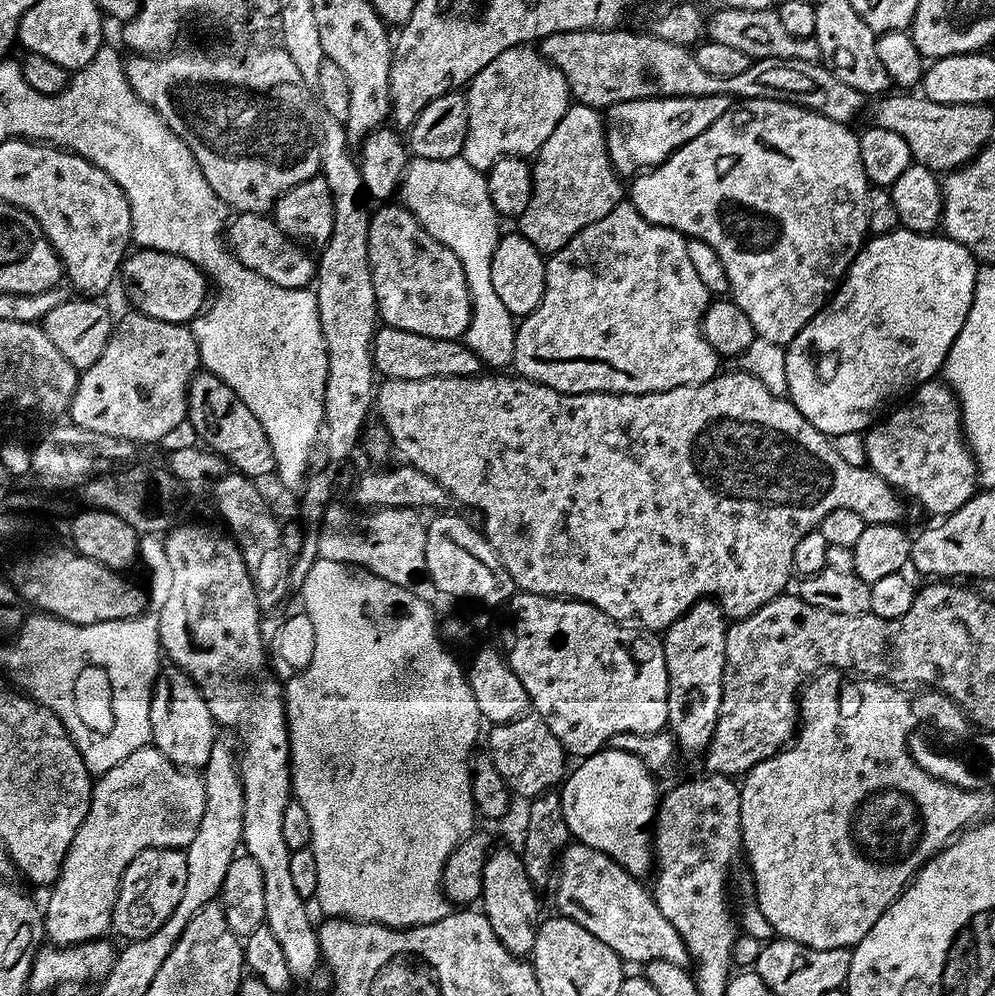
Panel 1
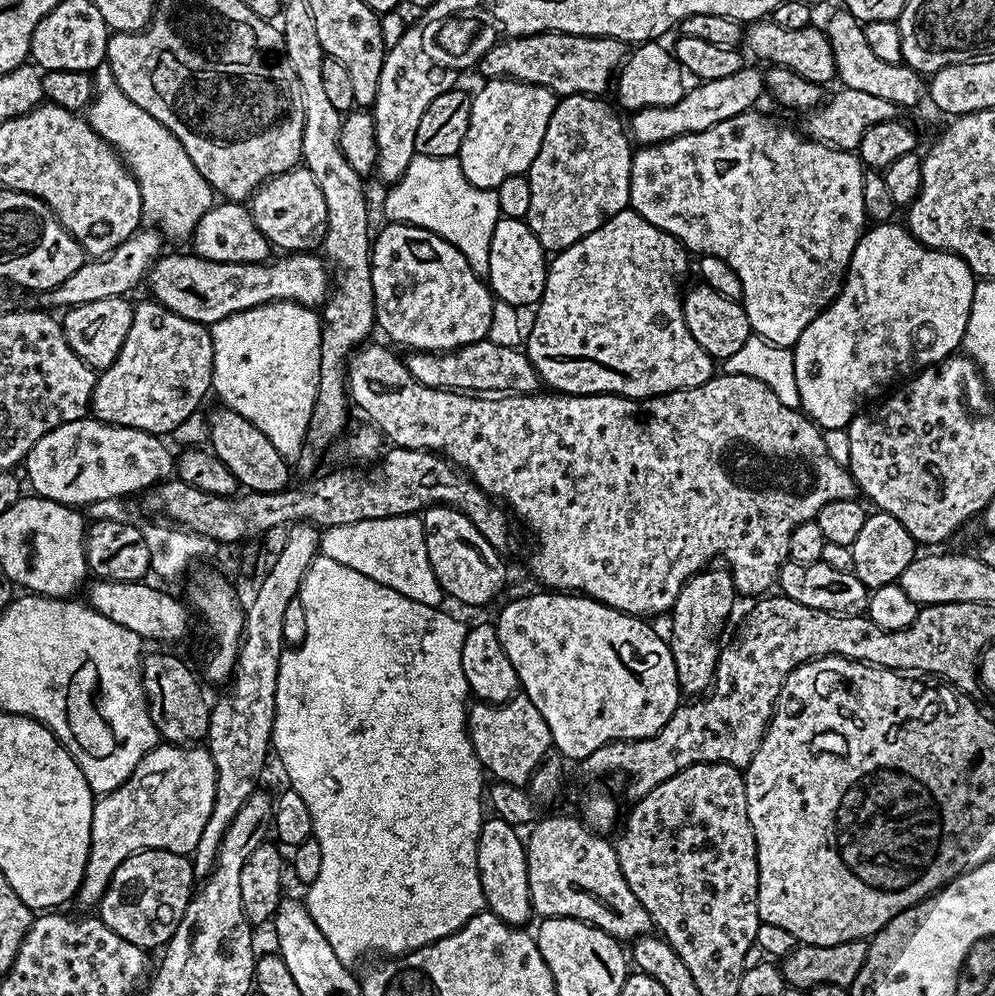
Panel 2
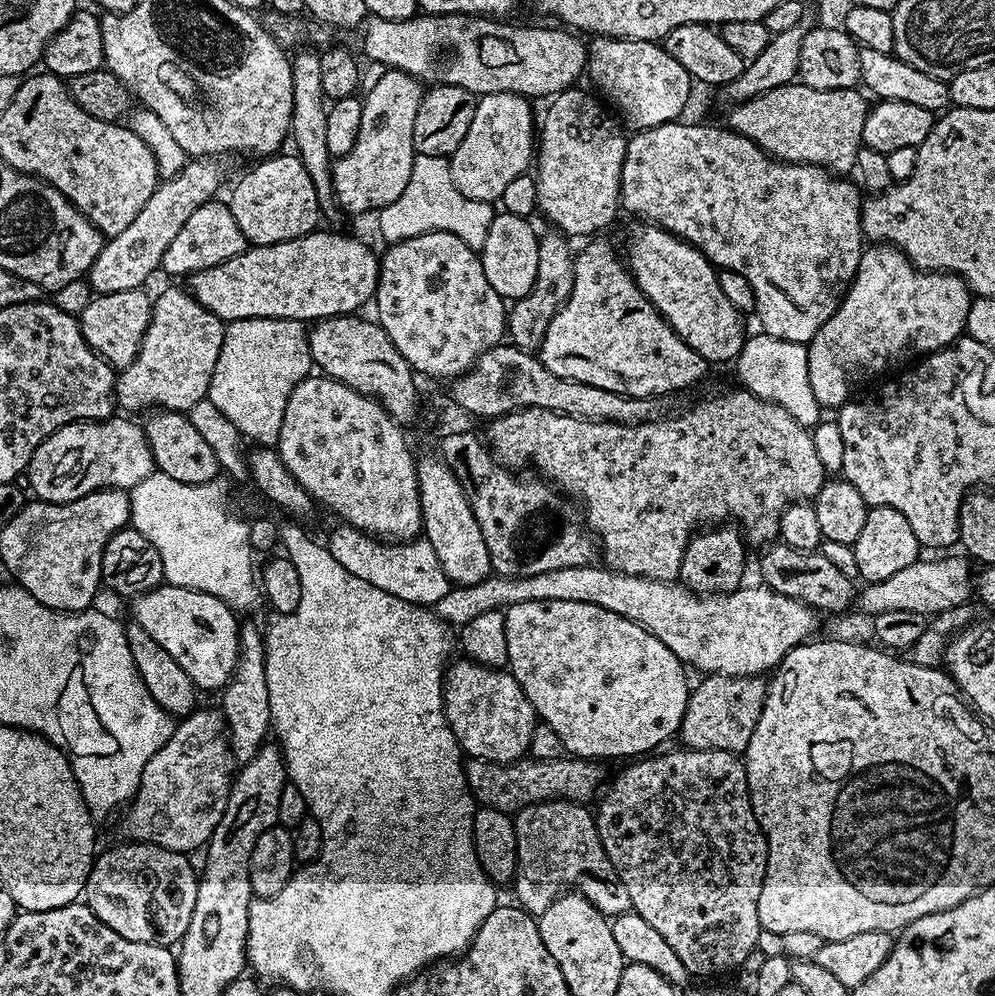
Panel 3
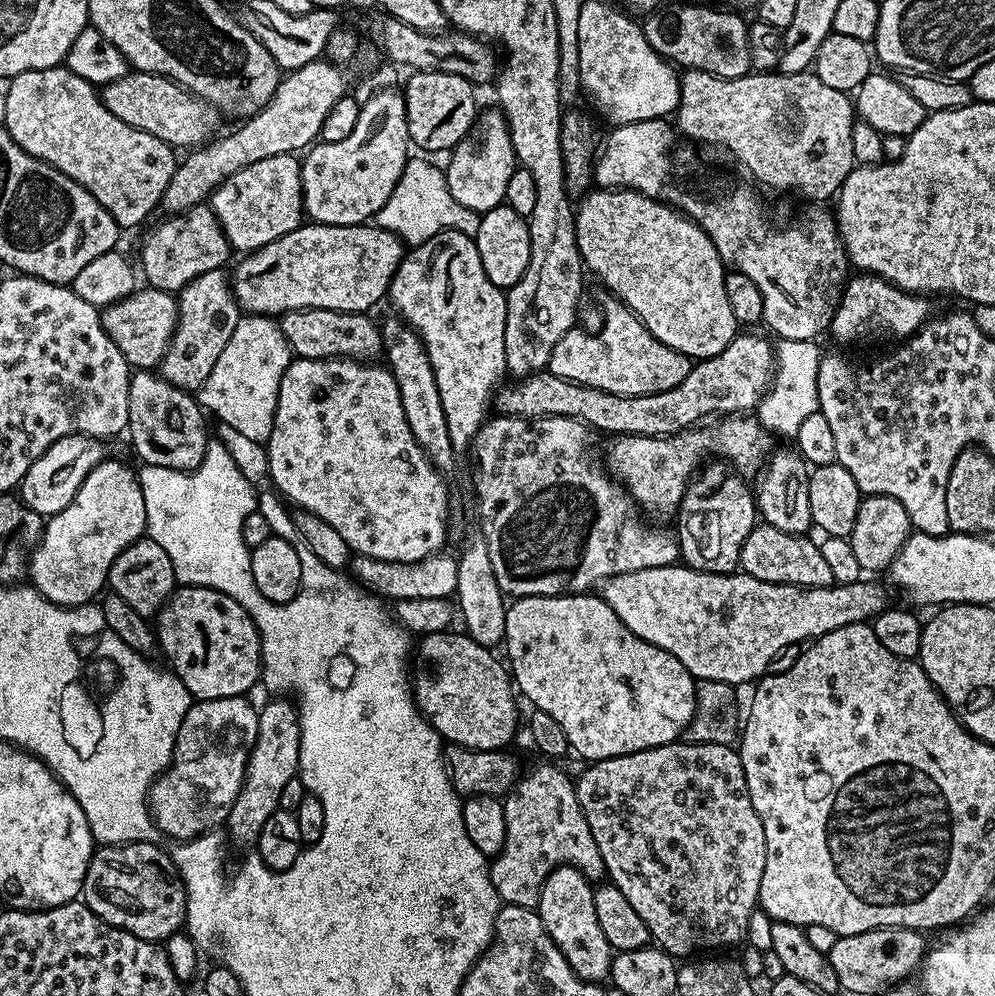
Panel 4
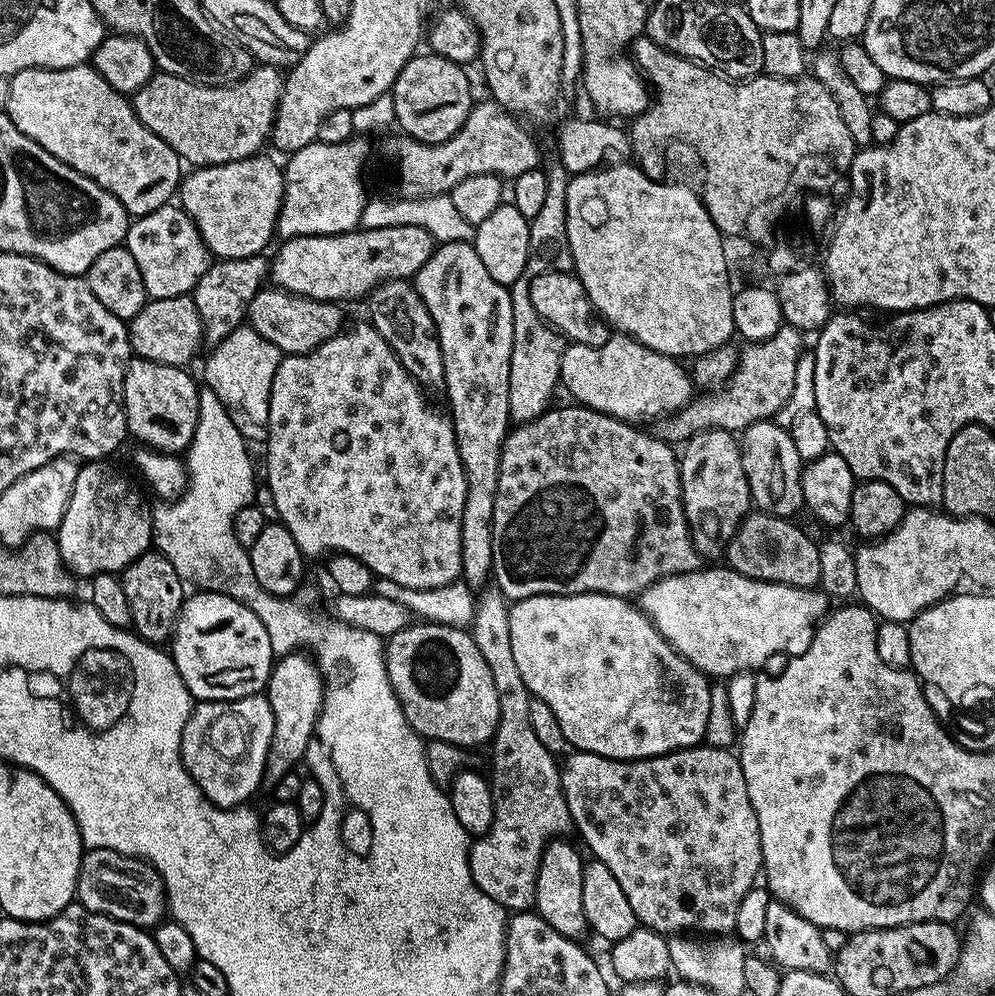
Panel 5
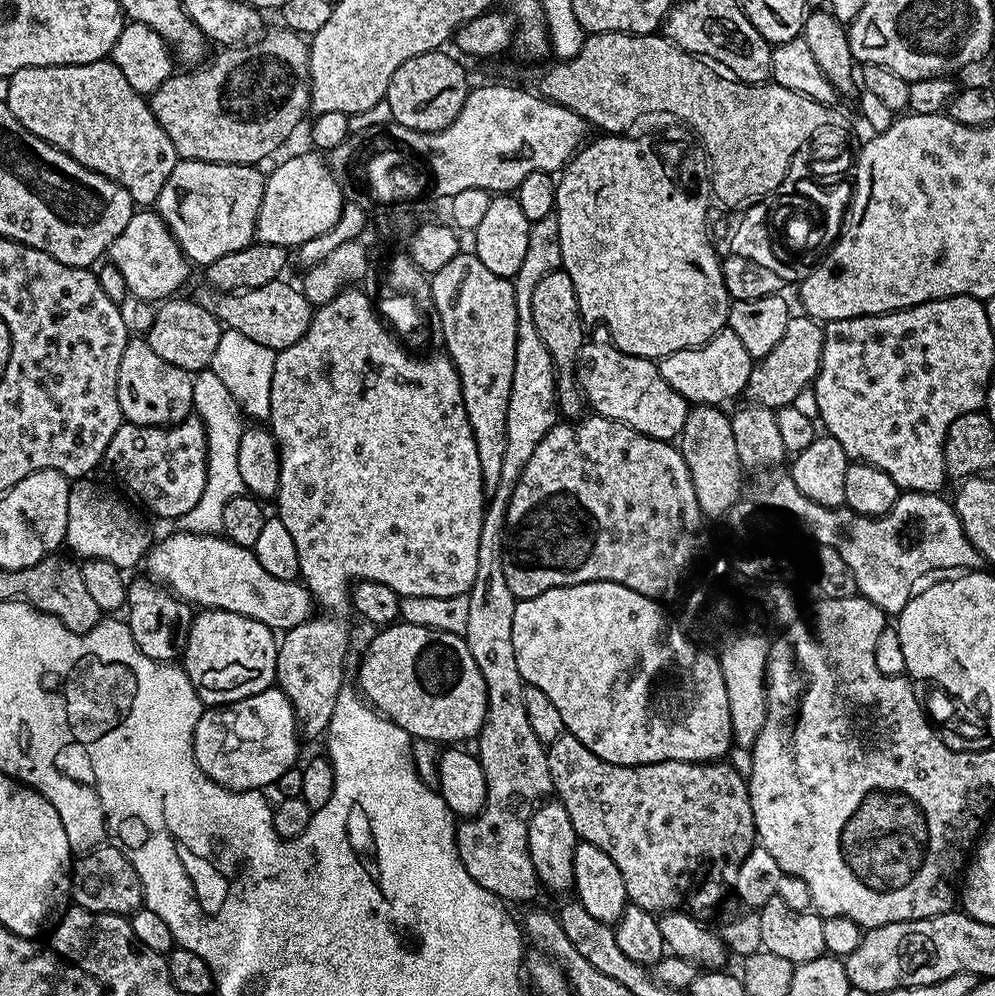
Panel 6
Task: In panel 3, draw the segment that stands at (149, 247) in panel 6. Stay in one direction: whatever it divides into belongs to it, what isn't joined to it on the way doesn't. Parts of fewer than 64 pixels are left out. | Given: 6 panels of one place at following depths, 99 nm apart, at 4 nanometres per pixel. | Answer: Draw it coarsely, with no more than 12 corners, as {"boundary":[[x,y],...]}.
{"boundary":[[223,199],[198,206],[162,268],[187,278],[242,254],[246,241]]}

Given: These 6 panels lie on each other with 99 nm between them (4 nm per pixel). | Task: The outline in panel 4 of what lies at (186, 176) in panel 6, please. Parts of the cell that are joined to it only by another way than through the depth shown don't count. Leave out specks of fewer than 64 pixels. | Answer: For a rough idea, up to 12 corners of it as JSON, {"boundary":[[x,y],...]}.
{"boundary":[[262,158],[212,191],[240,254],[305,219],[300,160]]}

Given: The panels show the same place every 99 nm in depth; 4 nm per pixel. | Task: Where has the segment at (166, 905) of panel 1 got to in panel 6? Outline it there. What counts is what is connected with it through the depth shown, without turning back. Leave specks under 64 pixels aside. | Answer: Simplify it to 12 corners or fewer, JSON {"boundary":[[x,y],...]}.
{"boundary":[[111,844],[77,855],[70,896],[79,907],[125,918],[144,887]]}

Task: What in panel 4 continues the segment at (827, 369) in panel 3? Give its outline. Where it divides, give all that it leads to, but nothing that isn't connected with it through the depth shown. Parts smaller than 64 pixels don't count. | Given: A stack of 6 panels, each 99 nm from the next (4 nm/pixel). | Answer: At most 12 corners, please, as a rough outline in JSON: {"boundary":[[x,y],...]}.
{"boundary":[[856,274],[832,319],[840,340],[903,342],[929,323],[923,295]]}

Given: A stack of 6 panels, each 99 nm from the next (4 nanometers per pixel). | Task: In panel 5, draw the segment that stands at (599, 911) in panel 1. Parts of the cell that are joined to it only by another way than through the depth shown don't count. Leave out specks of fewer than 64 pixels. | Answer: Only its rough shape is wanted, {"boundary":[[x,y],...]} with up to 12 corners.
{"boundary":[[509,601],[470,631],[494,677],[494,822],[470,874],[505,910],[536,903],[545,844],[573,822],[557,757],[530,726]]}

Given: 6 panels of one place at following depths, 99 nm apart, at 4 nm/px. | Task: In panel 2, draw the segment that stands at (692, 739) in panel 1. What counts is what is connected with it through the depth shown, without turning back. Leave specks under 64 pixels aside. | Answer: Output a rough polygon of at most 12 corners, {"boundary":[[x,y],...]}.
{"boundary":[[727,567],[695,572],[672,603],[681,693],[707,693],[738,601]]}

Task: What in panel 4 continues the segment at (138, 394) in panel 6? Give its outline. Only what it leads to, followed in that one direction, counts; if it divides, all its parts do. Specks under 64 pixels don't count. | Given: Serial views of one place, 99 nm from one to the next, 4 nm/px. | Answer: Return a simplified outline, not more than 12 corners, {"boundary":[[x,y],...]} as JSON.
{"boundary":[[133,371],[126,436],[144,464],[195,471],[210,443],[199,399]]}

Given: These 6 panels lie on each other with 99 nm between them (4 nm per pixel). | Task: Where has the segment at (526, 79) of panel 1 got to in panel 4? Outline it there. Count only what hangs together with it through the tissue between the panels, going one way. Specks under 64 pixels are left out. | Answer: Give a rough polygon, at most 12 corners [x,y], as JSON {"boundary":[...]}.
{"boundary":[[481,111],[451,149],[446,186],[466,210],[505,203],[518,161],[503,112]]}

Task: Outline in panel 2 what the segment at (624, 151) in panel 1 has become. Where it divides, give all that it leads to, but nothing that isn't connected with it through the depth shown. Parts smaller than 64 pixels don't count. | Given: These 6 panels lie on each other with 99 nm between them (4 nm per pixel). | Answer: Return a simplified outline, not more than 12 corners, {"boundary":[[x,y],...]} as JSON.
{"boundary":[[745,66],[631,113],[637,145],[660,144],[753,111],[763,71]]}

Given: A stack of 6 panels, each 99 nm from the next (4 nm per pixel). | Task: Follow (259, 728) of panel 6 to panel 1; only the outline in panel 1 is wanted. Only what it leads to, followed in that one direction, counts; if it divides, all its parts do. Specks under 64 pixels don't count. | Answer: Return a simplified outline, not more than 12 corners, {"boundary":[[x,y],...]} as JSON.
{"boundary":[[151,746],[92,785],[42,908],[47,939],[107,937],[126,866],[183,850],[203,779]]}

